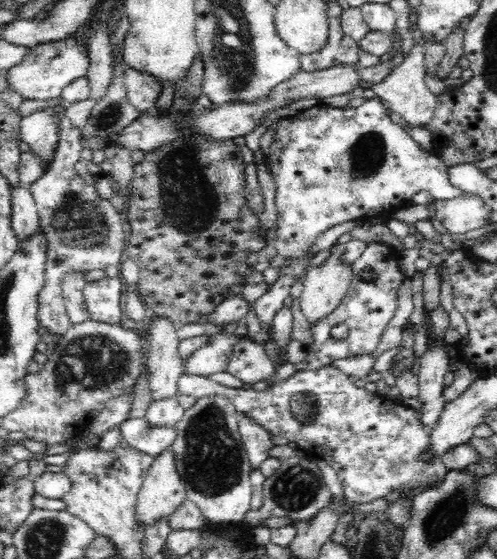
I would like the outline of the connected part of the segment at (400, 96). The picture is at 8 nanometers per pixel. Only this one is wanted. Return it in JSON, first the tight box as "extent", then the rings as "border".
{"extent":[371,37,437,127],"border":[[[423,37],[419,39],[410,49],[409,55],[396,68],[392,69],[389,76],[381,83],[371,85],[375,94],[389,103],[390,109],[395,114],[401,115],[406,123],[415,127],[424,127],[429,123],[436,105],[437,96],[427,88],[423,80],[426,74],[423,49],[431,43],[437,43],[437,40],[427,40]]]}

